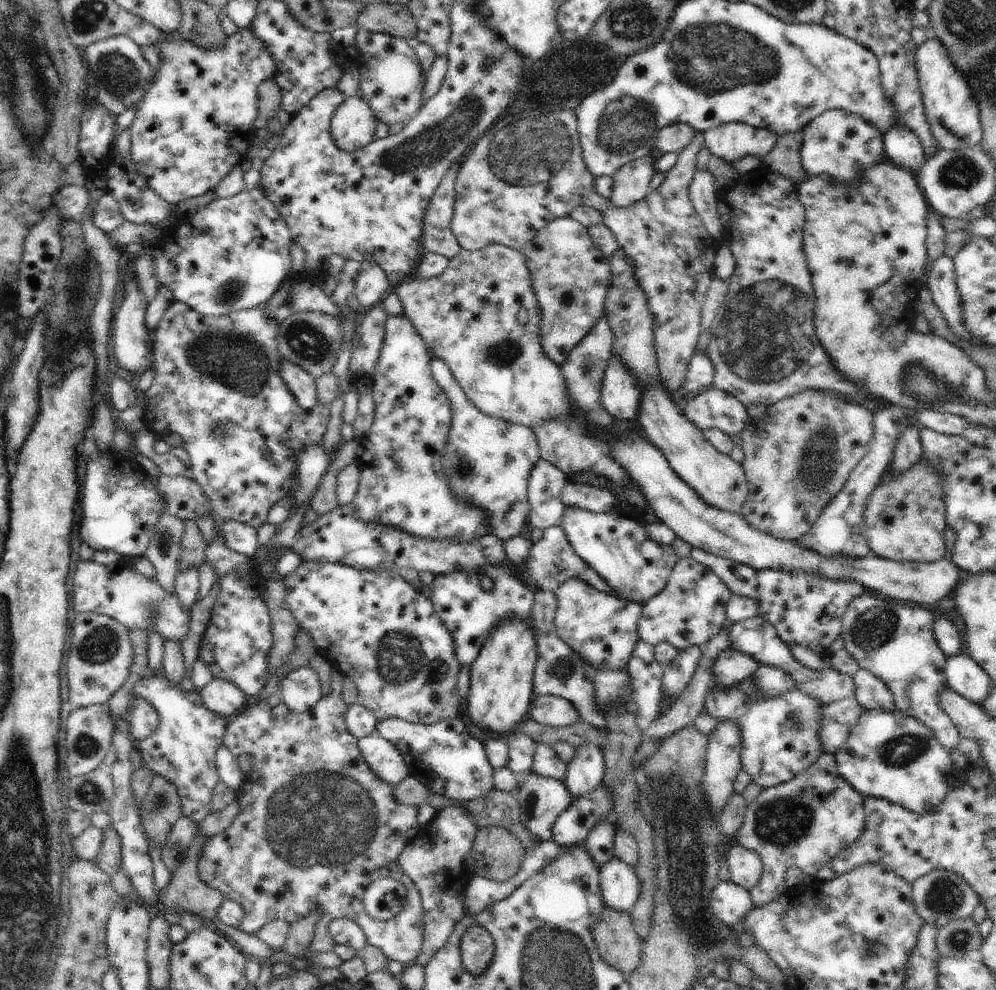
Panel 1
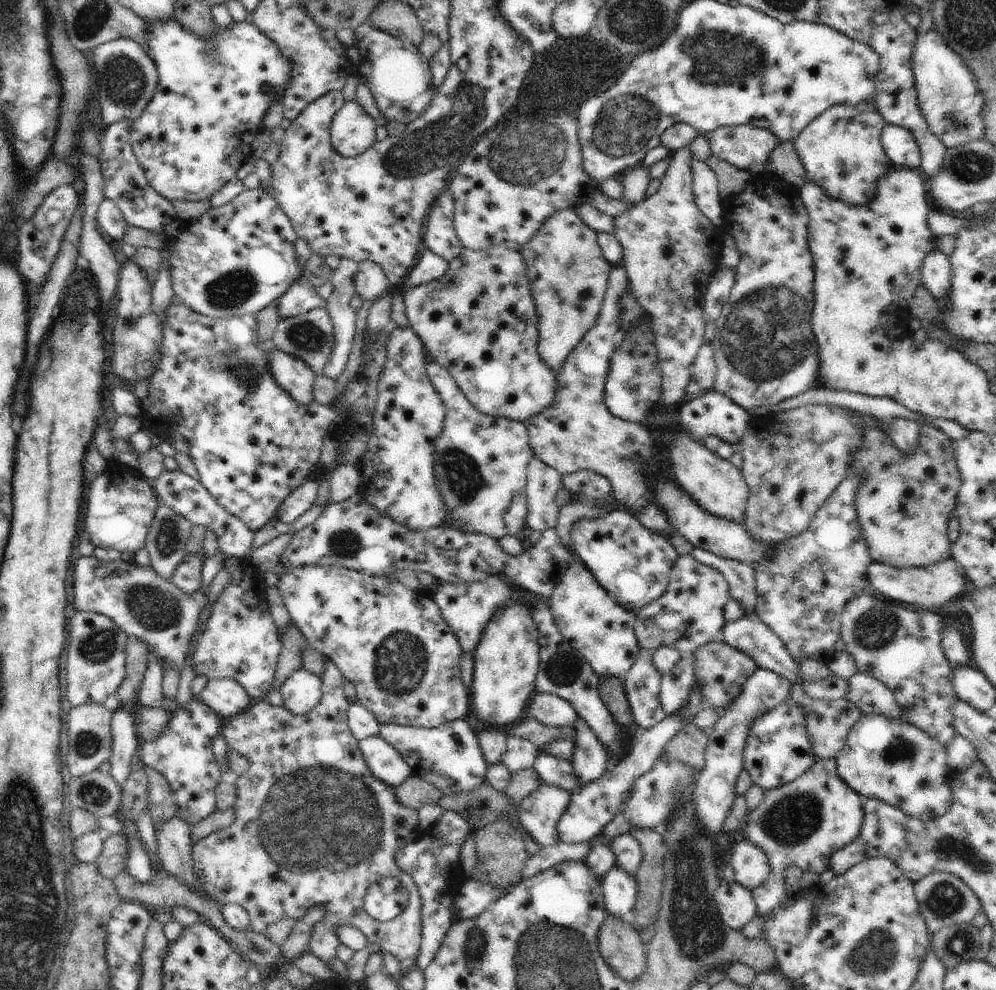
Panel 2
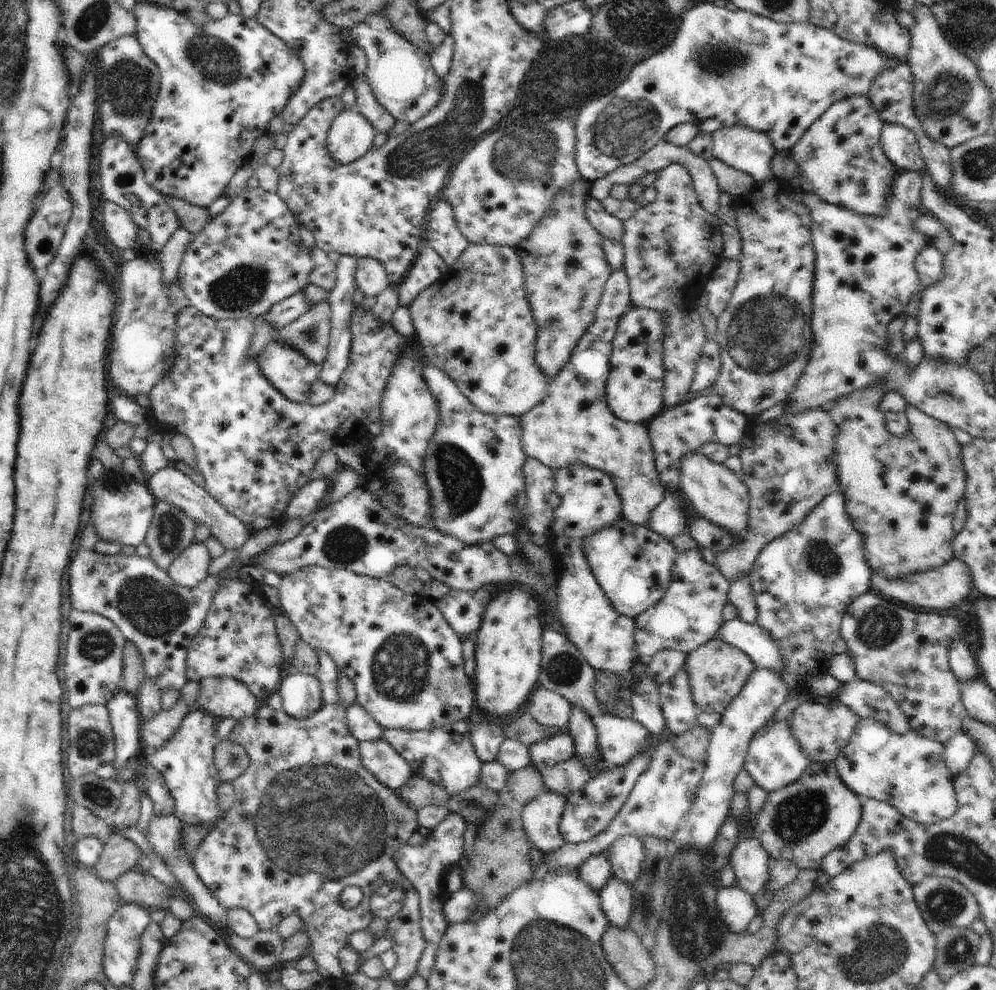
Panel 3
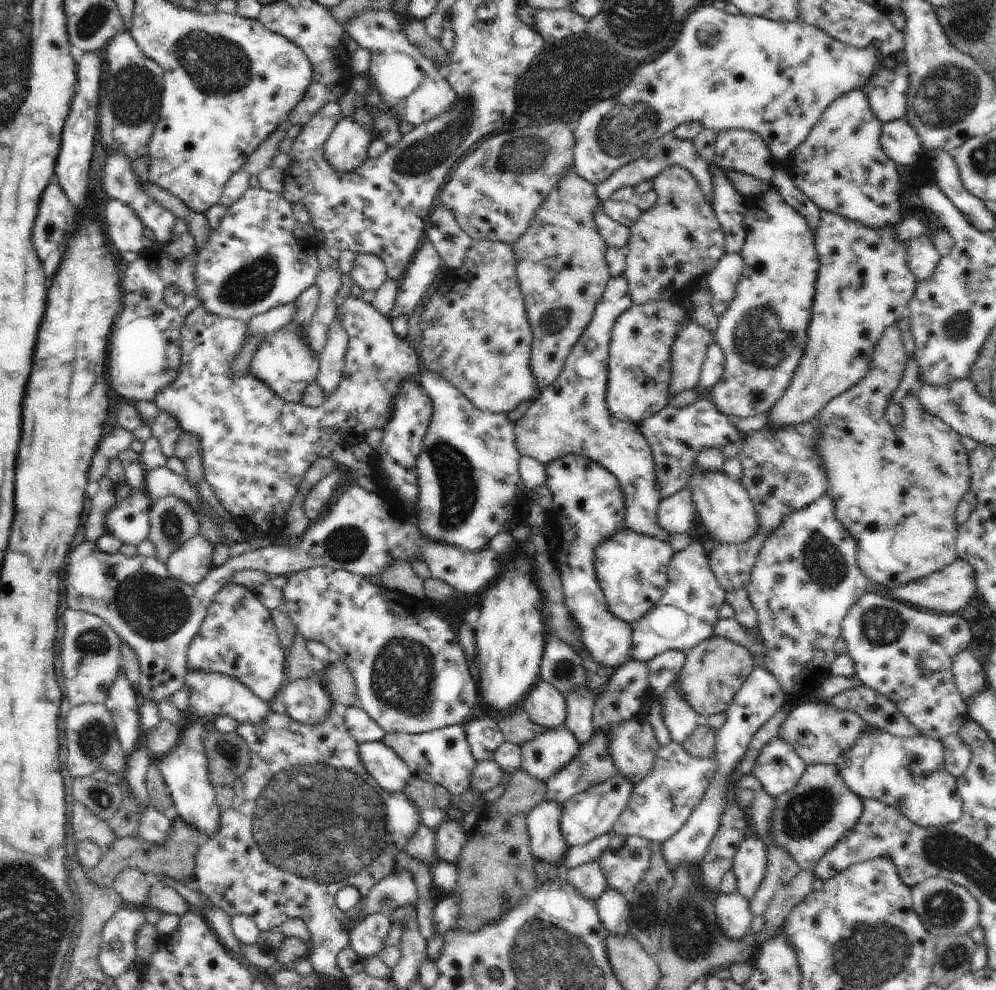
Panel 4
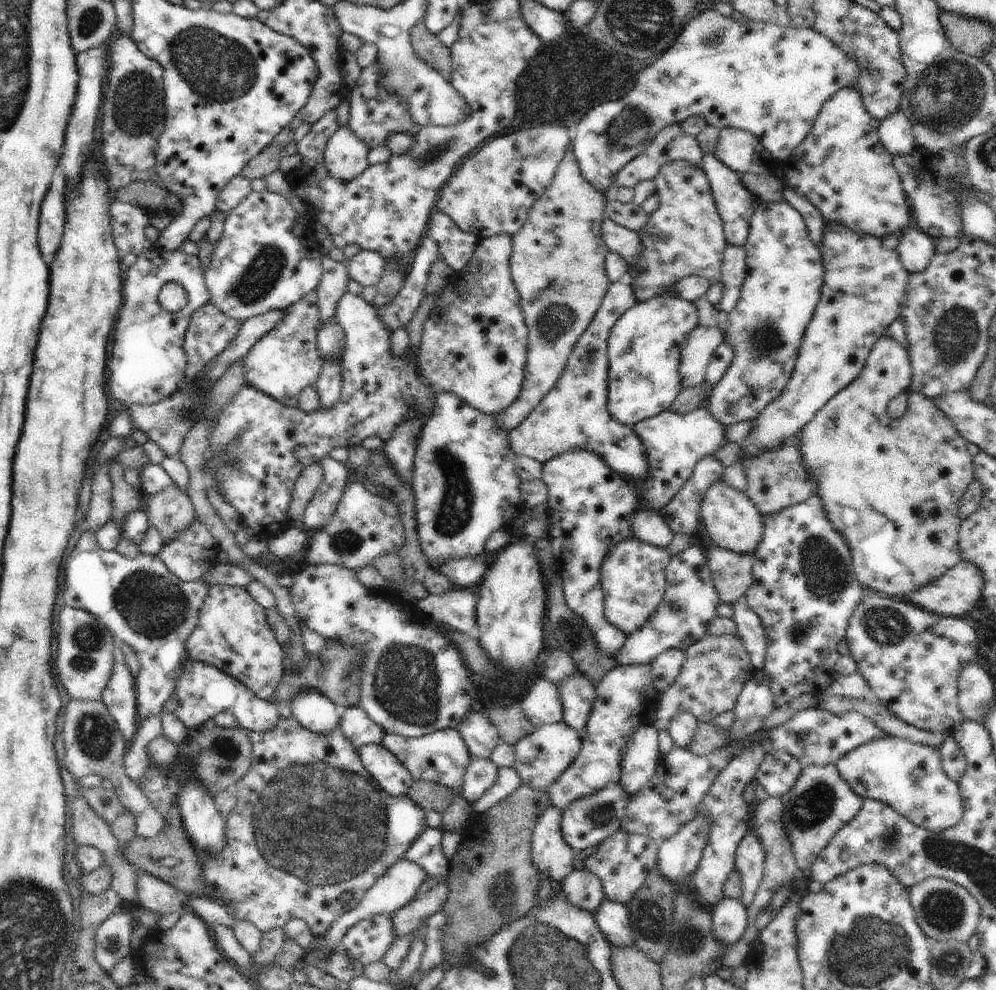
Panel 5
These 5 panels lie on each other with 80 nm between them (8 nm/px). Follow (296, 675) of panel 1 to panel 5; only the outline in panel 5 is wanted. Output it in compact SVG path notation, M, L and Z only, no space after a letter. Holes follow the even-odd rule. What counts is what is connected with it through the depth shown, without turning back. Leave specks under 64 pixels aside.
M303 693L288 705L293 718L317 735L330 734L341 723L341 717L336 713L337 704L320 693Z

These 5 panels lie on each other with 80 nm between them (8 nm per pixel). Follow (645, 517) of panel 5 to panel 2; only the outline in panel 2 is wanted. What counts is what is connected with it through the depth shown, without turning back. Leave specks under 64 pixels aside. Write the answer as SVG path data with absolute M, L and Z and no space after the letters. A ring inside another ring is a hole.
M622 264L613 267L596 324L582 337L557 372L553 406L523 423L529 432L533 456L561 475L590 469L611 482L612 494L620 508L638 518L646 505L655 502L655 480L645 471L652 459L654 442L646 424L625 421L606 408L605 382L610 359L621 332L620 301L627 293L629 278Z

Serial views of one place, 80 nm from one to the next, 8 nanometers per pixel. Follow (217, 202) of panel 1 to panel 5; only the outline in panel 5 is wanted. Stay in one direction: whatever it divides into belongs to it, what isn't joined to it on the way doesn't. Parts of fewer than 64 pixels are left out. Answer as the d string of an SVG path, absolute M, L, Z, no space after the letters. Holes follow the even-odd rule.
M270 190L250 191L236 208L228 212L222 238L213 247L210 266L203 272L210 293L209 302L241 322L270 311L284 311L316 290L323 273L322 257L313 223L300 216L288 199Z

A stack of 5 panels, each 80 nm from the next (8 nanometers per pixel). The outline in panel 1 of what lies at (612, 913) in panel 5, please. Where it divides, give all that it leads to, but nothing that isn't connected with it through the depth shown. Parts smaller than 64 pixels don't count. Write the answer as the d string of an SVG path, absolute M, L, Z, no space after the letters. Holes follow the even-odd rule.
M612 858L599 870L599 885L606 907L621 913L634 910L641 891L635 867Z

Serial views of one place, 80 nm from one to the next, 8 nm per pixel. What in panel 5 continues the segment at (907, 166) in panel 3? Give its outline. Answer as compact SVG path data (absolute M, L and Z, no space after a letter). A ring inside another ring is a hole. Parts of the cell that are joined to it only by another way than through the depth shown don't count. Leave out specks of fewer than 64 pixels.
M900 110L881 120L879 137L892 156L910 152L910 149L916 144L912 123Z

